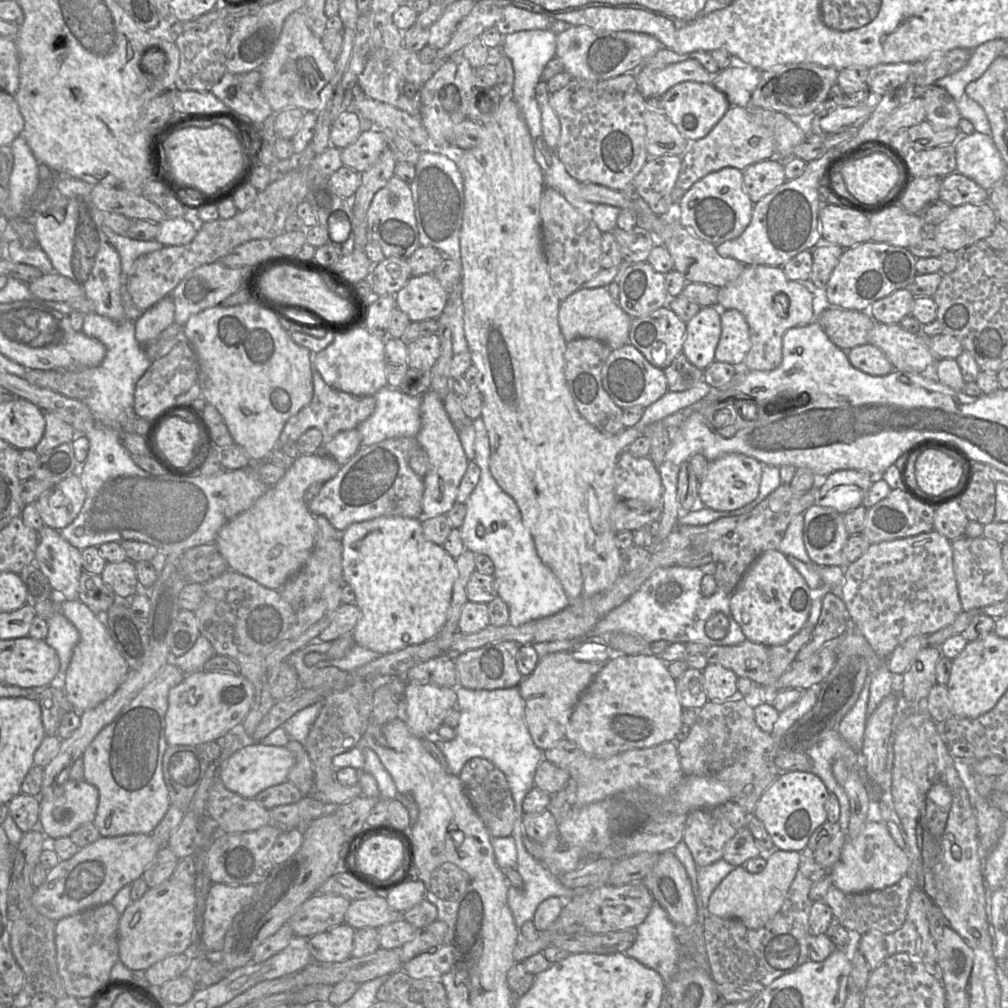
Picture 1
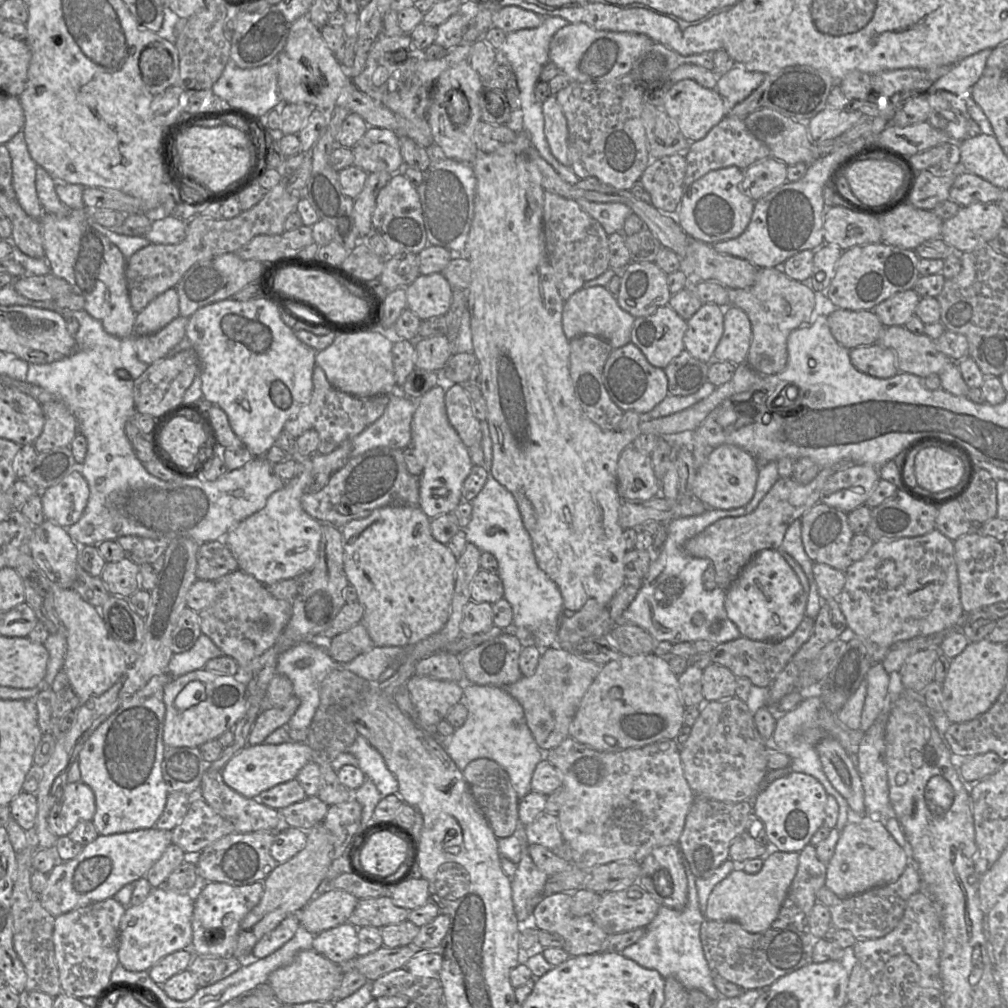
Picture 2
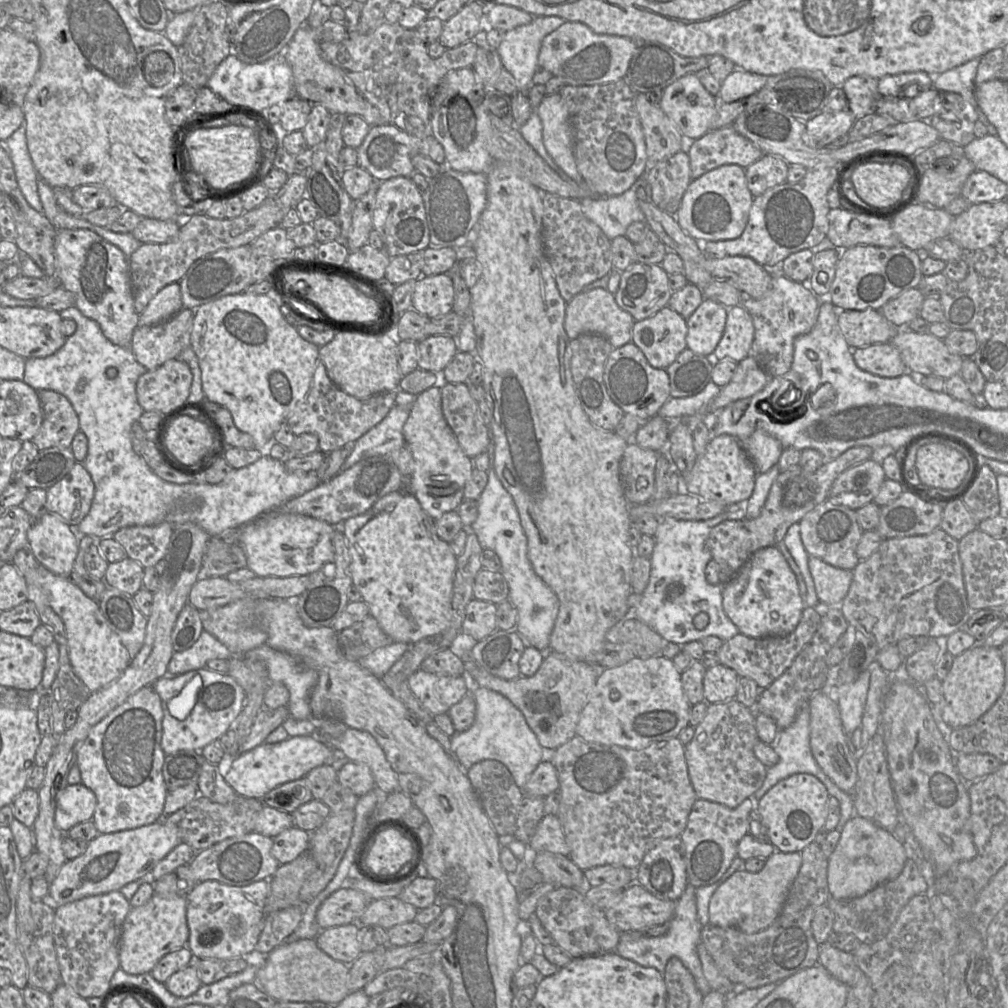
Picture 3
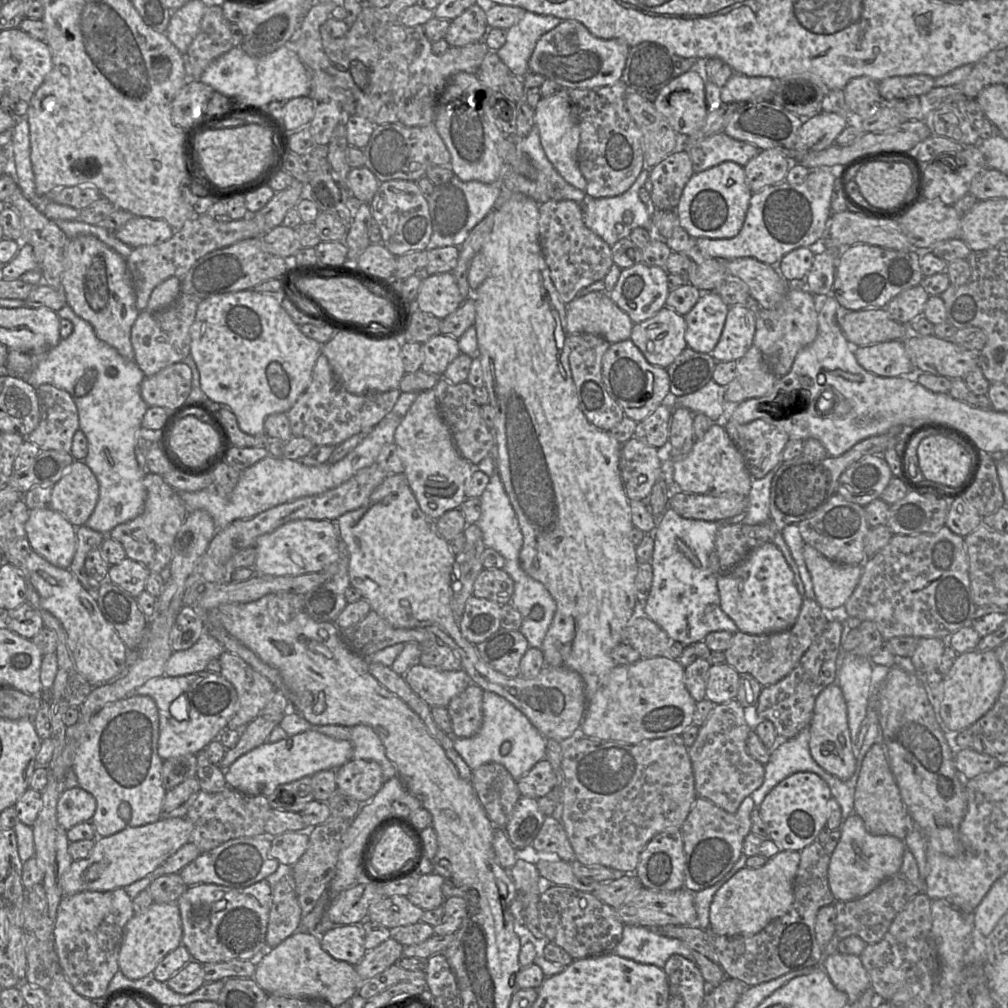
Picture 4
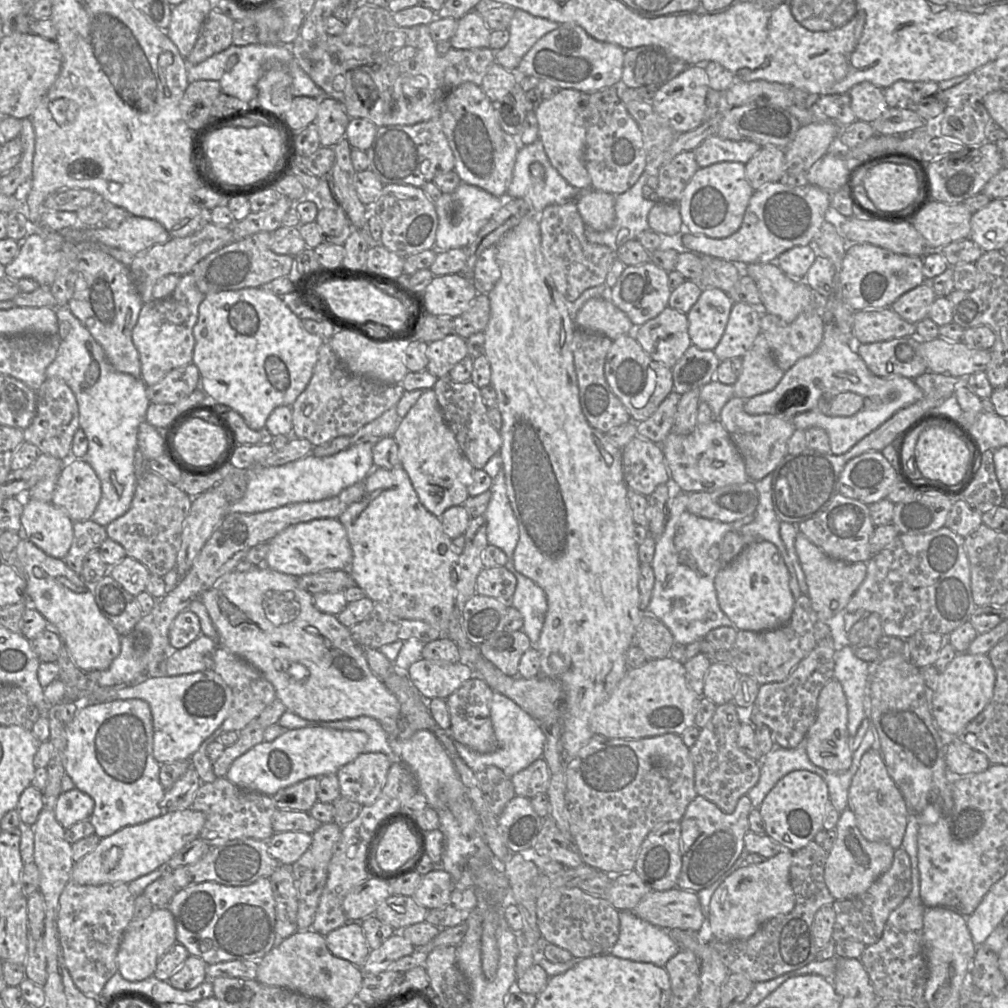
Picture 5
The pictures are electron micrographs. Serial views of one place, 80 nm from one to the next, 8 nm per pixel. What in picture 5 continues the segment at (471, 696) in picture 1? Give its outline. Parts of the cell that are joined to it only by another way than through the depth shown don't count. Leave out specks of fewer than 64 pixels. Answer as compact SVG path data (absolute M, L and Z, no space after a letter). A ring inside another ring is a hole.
M495 692L490 705L491 721L498 741L498 747L491 753L479 753L454 741L455 749L466 765L475 773L493 765L500 768L508 777L525 769L538 758L543 758L545 735L539 723L507 696Z

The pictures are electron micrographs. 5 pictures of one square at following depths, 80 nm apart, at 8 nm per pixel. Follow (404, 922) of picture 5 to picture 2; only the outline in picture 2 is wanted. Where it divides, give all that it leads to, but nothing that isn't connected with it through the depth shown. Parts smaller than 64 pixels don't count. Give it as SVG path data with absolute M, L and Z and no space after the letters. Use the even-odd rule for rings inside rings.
M390 895L359 899L349 921L355 927L383 928L408 920L409 910L395 905Z

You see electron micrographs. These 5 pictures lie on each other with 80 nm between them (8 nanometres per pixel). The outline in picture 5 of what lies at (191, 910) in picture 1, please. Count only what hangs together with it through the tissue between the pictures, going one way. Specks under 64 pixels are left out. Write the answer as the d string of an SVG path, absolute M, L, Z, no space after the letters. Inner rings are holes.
M156 907L144 919L133 919L126 927L118 948L116 963L120 975L130 982L142 981L154 974L159 960L175 944L176 925L167 907Z

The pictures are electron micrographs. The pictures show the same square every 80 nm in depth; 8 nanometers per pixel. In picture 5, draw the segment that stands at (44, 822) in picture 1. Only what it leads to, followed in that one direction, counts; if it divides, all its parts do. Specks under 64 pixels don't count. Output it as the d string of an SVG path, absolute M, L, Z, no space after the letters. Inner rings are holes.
M74 788L59 795L54 807L54 814L61 826L67 829L80 821L89 820L93 810L92 797Z

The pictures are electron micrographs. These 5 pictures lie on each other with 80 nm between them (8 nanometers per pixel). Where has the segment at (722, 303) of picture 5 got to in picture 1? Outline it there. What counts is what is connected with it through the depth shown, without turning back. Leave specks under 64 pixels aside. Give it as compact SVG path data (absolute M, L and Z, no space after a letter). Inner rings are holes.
M718 306L702 307L686 322L682 352L688 361L705 370L715 361L721 335L721 310Z

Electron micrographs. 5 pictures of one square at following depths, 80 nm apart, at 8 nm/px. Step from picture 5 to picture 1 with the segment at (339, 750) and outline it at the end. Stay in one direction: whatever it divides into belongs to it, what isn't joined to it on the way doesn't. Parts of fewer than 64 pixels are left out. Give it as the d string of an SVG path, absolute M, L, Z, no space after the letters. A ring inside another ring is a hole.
M246 741L226 762L219 780L230 791L252 799L265 789L287 781L288 773L294 764L293 754L285 746L263 745L261 742Z

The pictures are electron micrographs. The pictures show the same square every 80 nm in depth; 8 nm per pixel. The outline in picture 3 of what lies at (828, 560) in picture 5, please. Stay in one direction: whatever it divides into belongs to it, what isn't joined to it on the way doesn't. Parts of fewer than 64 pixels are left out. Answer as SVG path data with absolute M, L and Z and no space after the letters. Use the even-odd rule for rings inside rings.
M811 555L808 565L821 606L839 606L849 591L852 570L837 568Z

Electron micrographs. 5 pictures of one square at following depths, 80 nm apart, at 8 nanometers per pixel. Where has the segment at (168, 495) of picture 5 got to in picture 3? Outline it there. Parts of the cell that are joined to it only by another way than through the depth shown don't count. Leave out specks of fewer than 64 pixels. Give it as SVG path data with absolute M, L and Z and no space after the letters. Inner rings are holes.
M167 522L153 526L131 526L118 530L113 538L124 548L128 558L137 561L143 568L155 567L164 559L174 529L175 527Z

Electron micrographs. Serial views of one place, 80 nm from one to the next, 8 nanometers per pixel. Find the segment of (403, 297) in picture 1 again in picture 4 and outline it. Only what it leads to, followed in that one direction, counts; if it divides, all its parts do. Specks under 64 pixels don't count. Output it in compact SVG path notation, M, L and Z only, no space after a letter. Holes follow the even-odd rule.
M451 272L424 275L412 309L443 320L457 310L465 299Z

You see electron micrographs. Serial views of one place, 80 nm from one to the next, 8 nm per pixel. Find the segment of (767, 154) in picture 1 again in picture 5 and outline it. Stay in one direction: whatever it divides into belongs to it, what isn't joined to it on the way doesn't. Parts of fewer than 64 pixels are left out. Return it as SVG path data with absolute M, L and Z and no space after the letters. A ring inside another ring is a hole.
M713 135L693 150L700 168L719 162L740 162L746 164L761 148L752 141L733 141Z

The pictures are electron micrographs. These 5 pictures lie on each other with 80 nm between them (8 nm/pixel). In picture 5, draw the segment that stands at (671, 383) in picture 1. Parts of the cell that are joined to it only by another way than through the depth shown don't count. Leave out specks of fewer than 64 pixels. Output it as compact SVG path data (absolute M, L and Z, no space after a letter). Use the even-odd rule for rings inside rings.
M691 344L671 368L673 392L682 395L701 389L715 377L720 362L713 350L701 350Z

